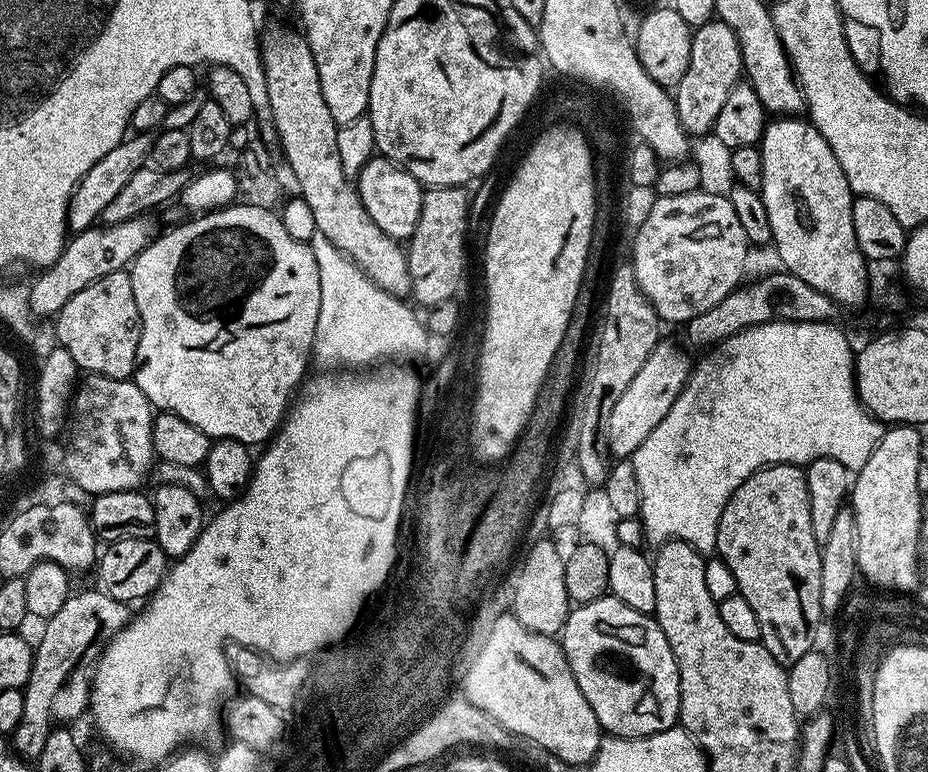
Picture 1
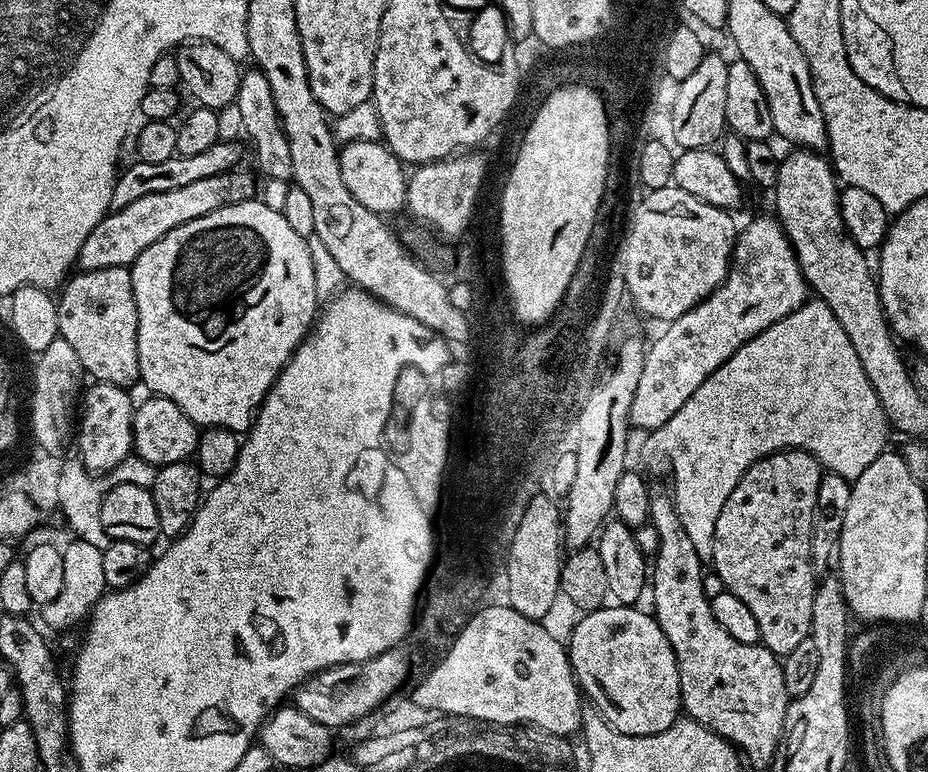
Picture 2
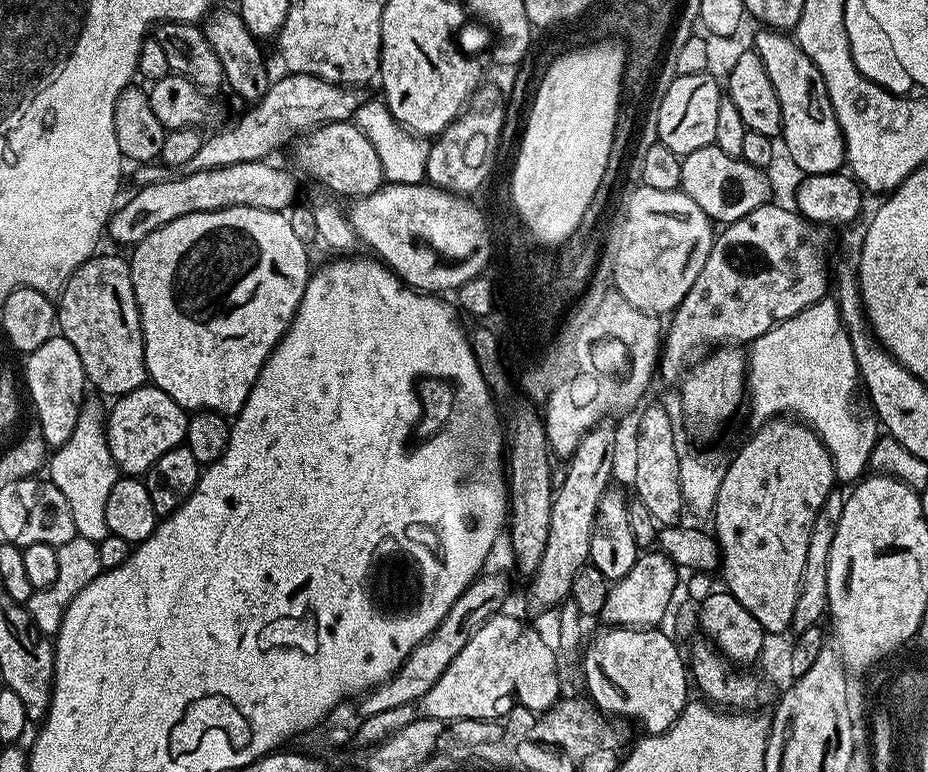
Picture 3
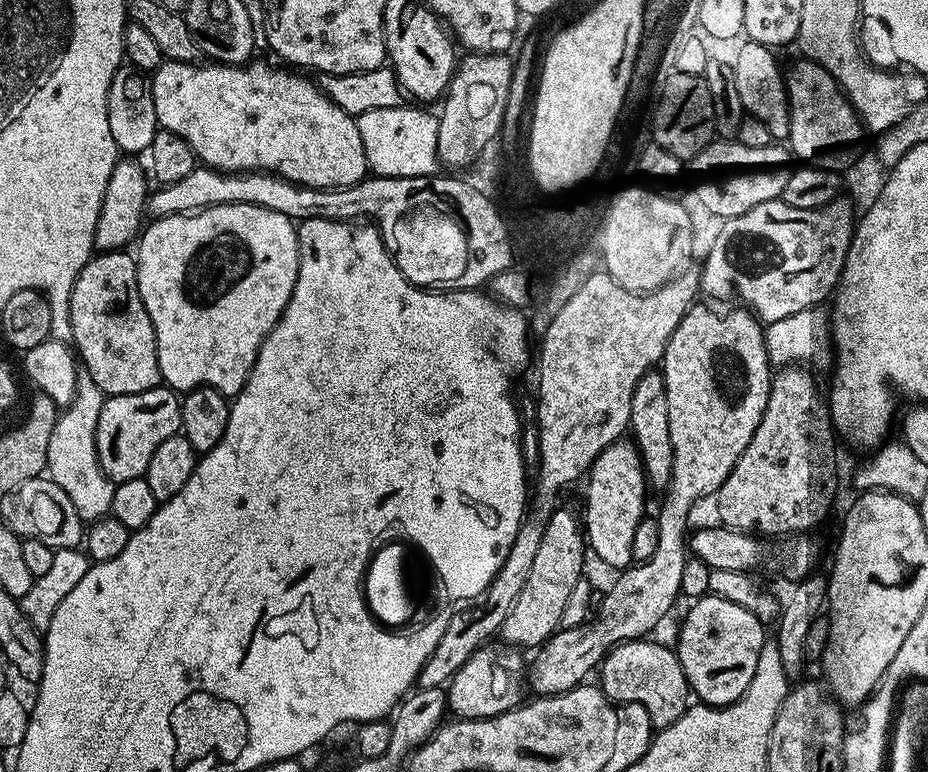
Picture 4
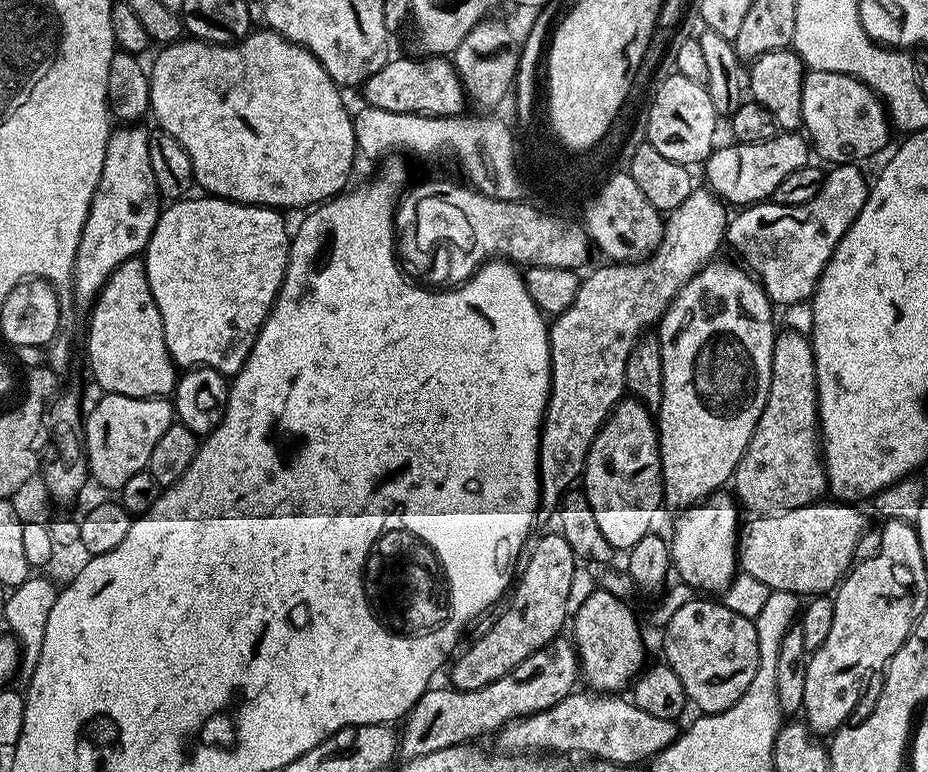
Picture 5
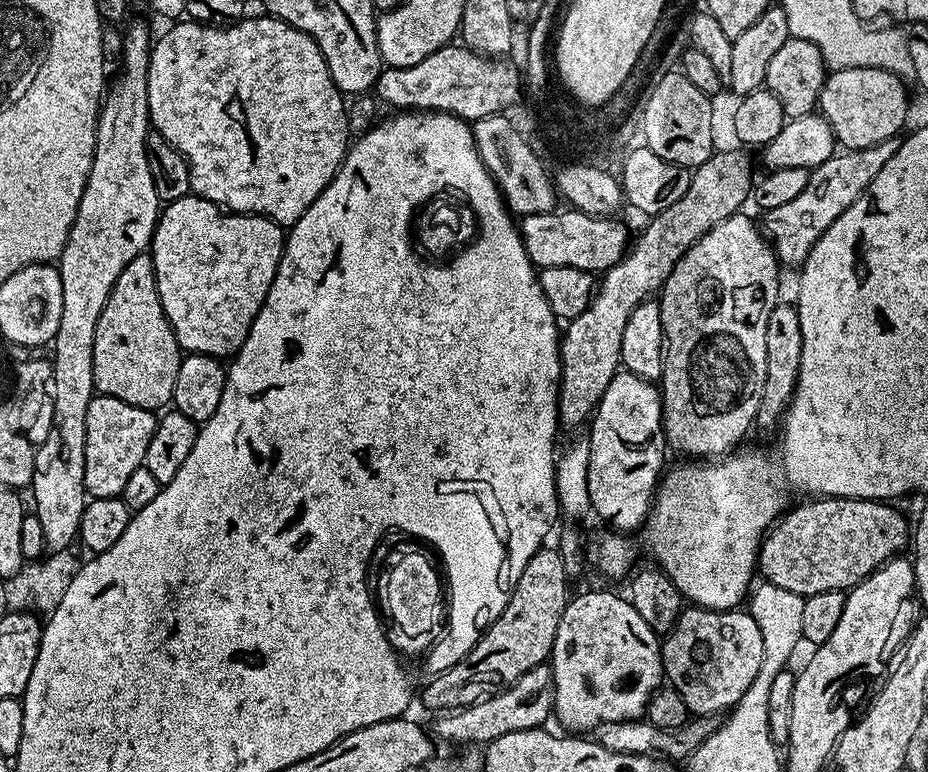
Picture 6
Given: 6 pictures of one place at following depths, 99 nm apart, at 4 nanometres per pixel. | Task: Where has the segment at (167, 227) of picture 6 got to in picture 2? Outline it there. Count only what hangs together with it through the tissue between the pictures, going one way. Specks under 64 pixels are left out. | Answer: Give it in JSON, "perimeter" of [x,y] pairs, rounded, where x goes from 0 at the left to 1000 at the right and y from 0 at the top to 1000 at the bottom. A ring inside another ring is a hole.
{"perimeter":[[[273,256],[260,264],[239,267],[239,272],[231,272],[218,282],[209,282],[170,308],[166,319],[157,319],[153,329],[140,343],[142,374],[147,387],[149,407],[149,469],[151,470],[151,492],[159,501],[161,509],[183,516],[188,526],[195,528],[213,552],[220,554],[247,554],[255,562],[266,561],[270,554],[276,530],[292,505],[293,496],[310,472],[317,453],[332,434],[342,408],[343,380],[338,365],[338,339],[334,334],[332,312],[318,289],[309,285],[300,271],[291,271],[280,256]]]}

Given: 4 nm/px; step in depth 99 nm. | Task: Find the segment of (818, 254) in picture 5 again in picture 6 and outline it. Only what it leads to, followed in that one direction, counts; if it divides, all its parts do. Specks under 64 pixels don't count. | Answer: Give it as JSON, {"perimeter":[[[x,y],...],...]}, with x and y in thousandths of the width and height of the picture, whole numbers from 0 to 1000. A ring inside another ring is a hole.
{"perimeter":[[[962,179],[936,192],[909,194],[899,199],[893,207],[886,210],[886,215],[874,219],[871,240],[860,251],[860,256],[847,262],[847,267],[827,271],[822,276],[821,295],[837,333],[845,338],[855,332],[858,339],[865,338],[875,321],[875,315],[931,250],[932,244],[936,244],[946,220],[950,220],[950,215],[955,215],[955,210],[963,205],[969,188],[970,181]]]}

